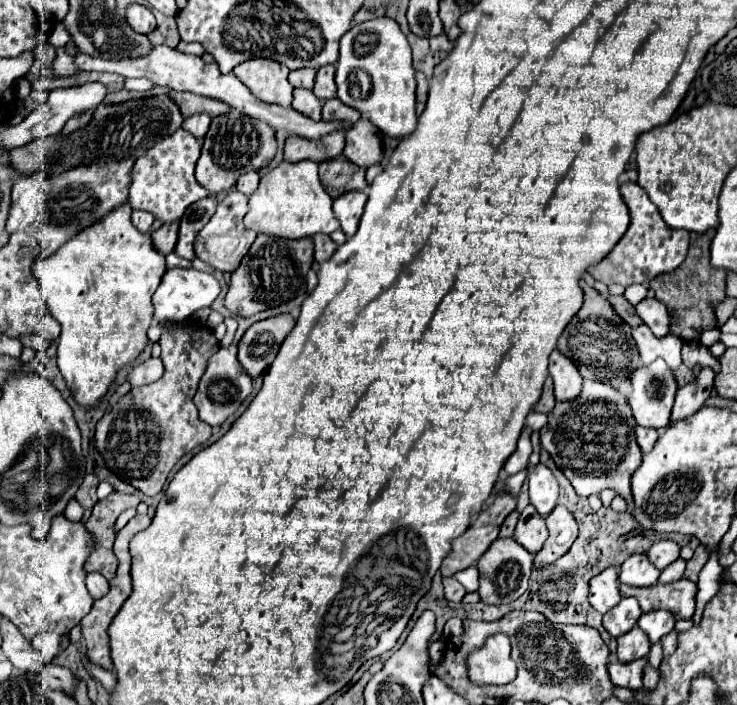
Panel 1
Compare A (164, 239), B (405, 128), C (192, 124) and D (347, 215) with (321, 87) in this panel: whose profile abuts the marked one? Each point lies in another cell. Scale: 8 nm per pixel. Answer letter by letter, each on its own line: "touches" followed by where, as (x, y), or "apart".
A: apart
B: touches (335, 80)
C: apart
D: apart

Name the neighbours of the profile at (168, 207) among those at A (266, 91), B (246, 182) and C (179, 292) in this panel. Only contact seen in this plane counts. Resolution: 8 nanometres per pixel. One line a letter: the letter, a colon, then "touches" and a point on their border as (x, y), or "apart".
A: apart
B: apart
C: apart

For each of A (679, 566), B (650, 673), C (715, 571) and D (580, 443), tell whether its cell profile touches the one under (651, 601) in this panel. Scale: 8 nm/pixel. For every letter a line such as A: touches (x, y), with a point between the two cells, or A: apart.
A: touches (670, 582)
B: apart
C: touches (695, 600)
D: apart

